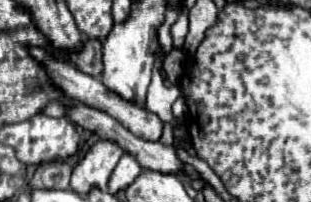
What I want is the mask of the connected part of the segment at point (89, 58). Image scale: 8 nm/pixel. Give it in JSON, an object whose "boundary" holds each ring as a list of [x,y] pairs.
{"boundary":[[[84,41],[84,49],[80,53],[72,53],[72,55],[64,55],[66,59],[70,59],[80,71],[90,73],[90,75],[100,75],[102,73],[102,51],[100,51],[100,41]]]}

